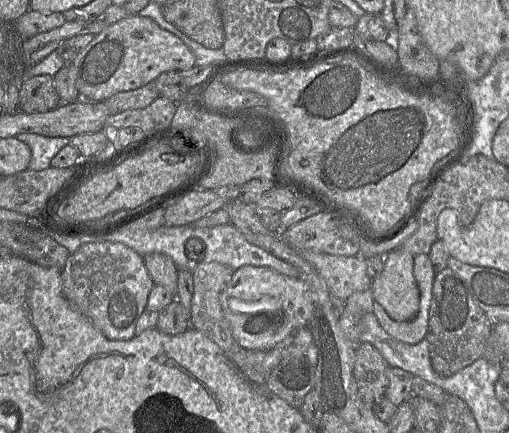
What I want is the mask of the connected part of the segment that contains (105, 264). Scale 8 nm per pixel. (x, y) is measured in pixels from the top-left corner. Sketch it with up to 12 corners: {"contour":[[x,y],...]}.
{"contour":[[120,242],[83,244],[62,292],[109,340],[129,340],[154,286]]}

